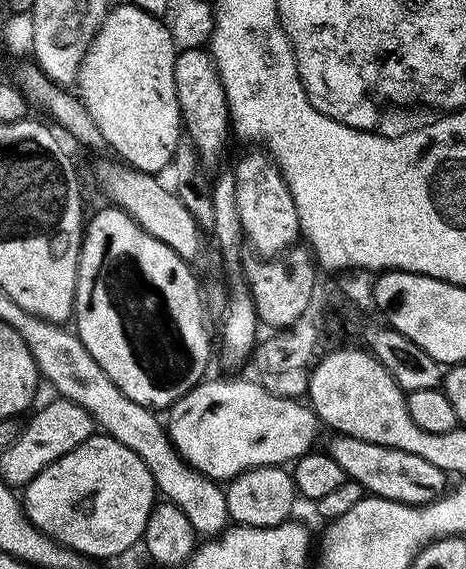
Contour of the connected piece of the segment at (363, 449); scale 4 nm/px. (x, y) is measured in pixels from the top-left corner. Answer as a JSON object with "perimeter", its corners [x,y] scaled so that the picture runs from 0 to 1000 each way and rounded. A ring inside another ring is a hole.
{"perimeter":[[[717,764],[710,770],[704,784],[708,803],[721,807],[721,814],[742,830],[749,844],[773,849],[777,861],[796,873],[822,873],[876,888],[910,888],[944,873],[959,858],[959,833],[948,831],[944,821],[927,821],[918,807],[901,807],[901,800],[876,800],[876,793],[850,793],[850,786],[824,786],[762,768]]]}

